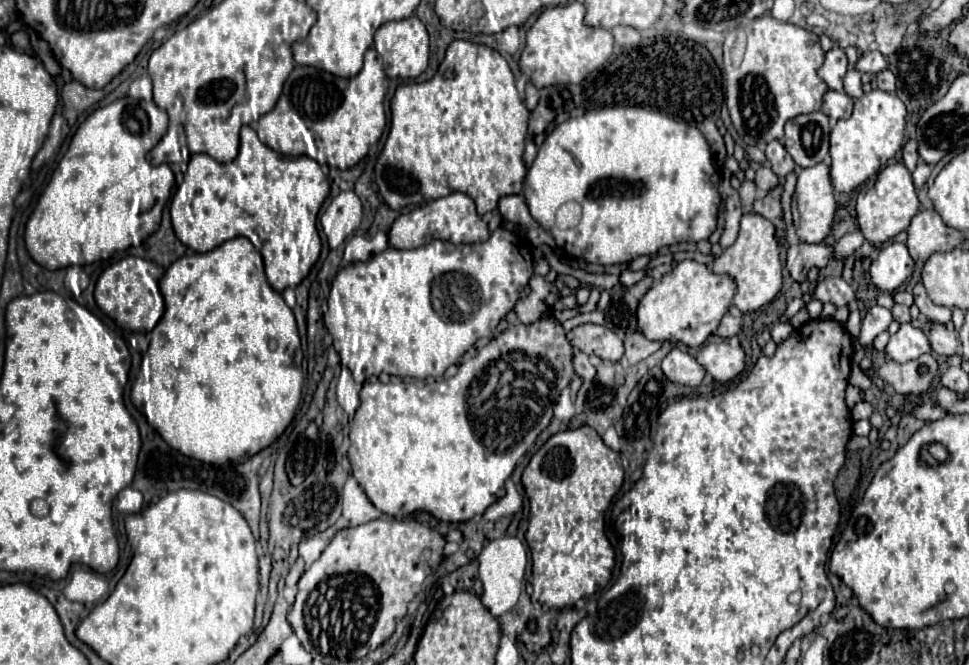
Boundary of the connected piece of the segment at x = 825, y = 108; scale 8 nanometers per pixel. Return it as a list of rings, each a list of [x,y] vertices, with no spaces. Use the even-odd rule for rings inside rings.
[[[830,89],[830,91],[824,95],[824,101],[822,101],[822,113],[826,113],[832,121],[846,119],[846,117],[850,117],[850,113],[852,113],[852,105],[854,105],[854,99],[852,99],[852,97],[848,97],[848,95],[842,93],[842,91]]]

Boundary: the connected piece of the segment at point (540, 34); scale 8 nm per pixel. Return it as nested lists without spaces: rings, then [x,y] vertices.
[[[578,1],[558,7],[548,7],[526,33],[526,47],[520,55],[520,69],[536,87],[554,83],[580,83],[588,73],[598,69],[612,53],[614,37],[608,29],[588,27],[584,23],[586,7]]]

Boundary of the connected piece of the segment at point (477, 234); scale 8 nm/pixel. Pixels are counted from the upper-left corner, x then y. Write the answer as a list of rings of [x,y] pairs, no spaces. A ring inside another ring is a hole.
[[[450,193],[448,197],[440,197],[424,203],[422,207],[400,215],[390,233],[390,245],[396,249],[416,249],[420,245],[430,243],[432,239],[446,239],[454,243],[482,243],[490,237],[488,223],[476,213],[474,201],[466,197],[466,193]]]

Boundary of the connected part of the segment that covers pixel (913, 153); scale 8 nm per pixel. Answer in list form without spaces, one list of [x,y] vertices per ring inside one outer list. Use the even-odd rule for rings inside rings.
[[[908,141],[906,147],[902,149],[902,153],[904,153],[904,165],[910,167],[910,171],[912,171],[912,167],[918,163],[918,151],[914,147],[914,141]]]

